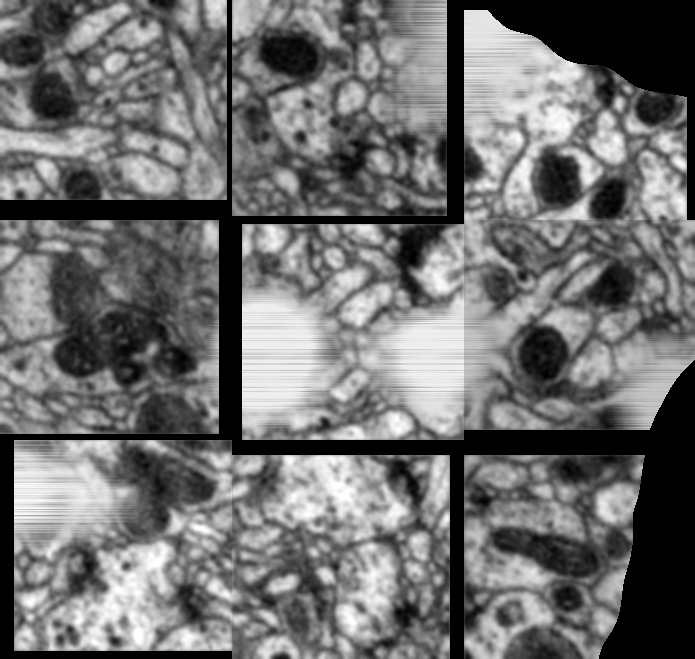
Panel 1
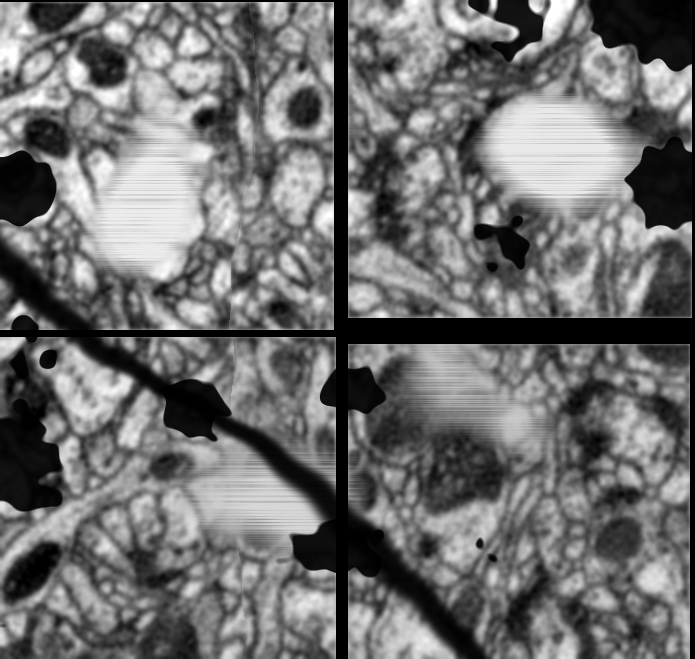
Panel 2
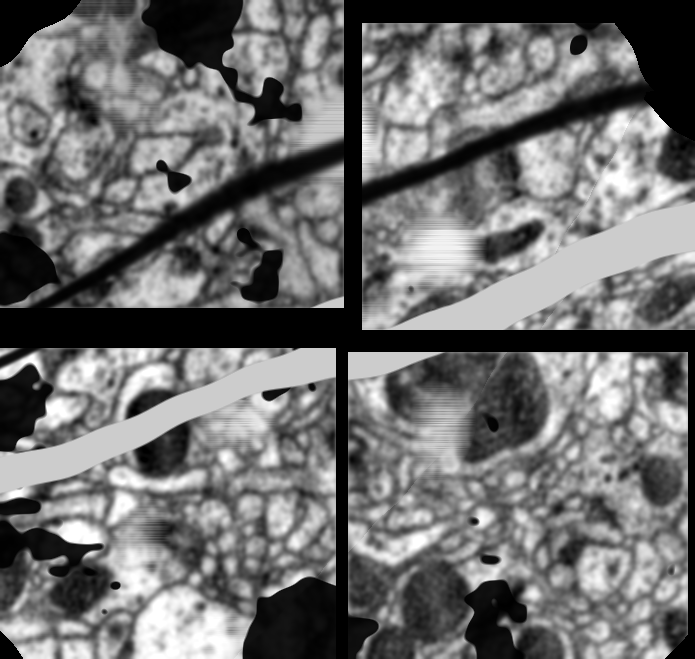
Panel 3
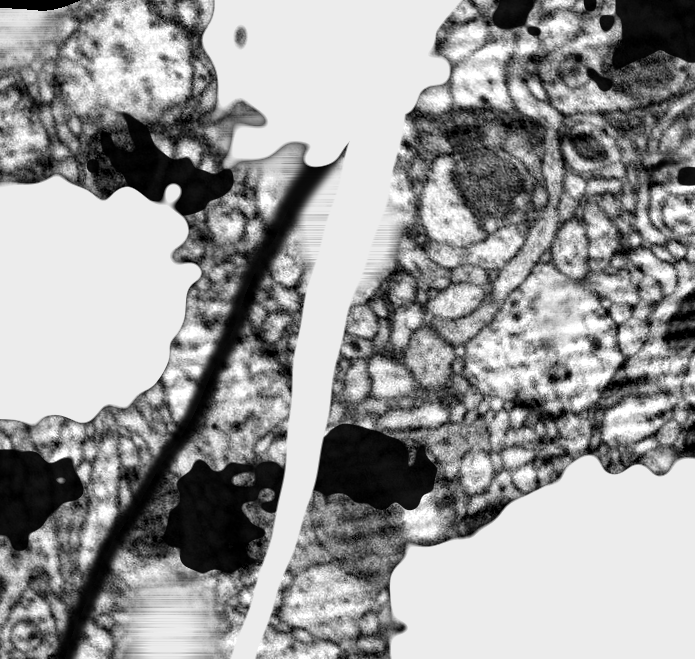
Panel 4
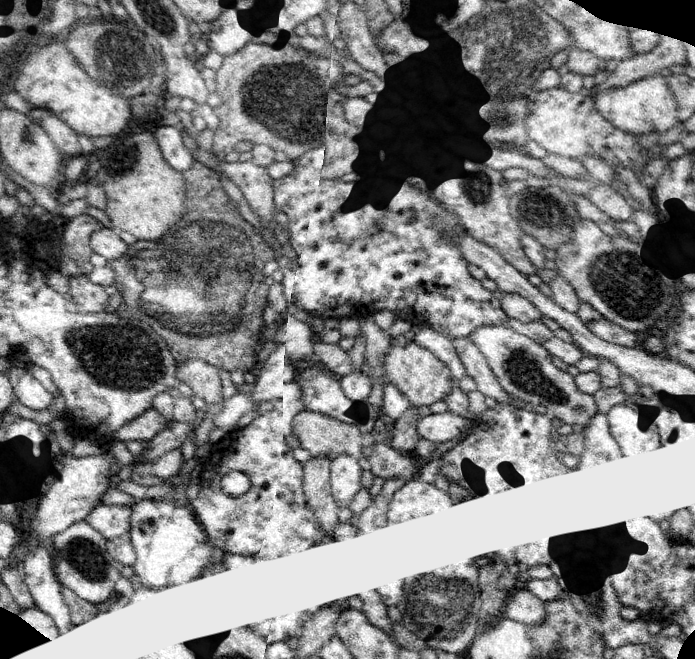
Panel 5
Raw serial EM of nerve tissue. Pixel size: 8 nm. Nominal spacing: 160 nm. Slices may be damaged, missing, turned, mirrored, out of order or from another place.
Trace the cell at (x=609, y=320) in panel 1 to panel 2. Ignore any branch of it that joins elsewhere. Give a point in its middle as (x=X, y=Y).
(x=157, y=54)

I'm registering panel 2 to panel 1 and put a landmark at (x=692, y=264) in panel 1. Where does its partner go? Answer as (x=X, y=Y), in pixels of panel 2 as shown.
(x=75, y=15)

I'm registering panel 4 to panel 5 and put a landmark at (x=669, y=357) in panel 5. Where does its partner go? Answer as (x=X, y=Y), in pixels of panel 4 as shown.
(x=178, y=75)

